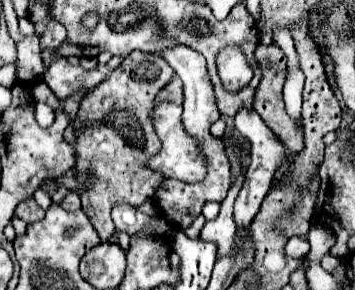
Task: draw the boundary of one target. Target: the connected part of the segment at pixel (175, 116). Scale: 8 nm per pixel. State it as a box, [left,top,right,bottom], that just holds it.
[148,103,204,183]

